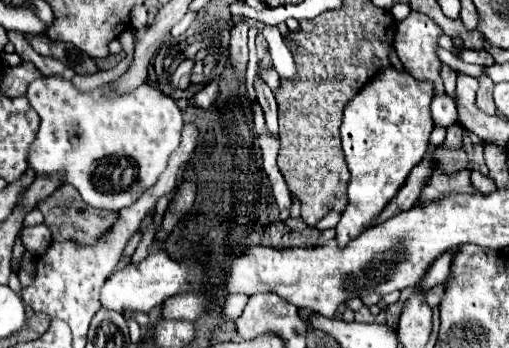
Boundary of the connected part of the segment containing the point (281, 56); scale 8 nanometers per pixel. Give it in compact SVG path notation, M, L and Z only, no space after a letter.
M263 26L261 34L267 38L269 42L269 52L271 52L271 58L273 58L273 66L275 70L279 72L281 78L297 78L297 72L295 72L295 64L293 64L293 58L291 58L291 52L289 48L285 46L283 38L281 38L281 32L275 28L275 26Z

